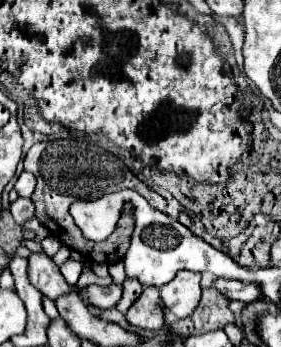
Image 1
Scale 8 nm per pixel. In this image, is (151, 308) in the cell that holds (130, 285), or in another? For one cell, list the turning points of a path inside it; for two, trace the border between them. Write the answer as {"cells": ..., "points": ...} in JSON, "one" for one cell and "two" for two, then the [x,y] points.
{"cells":"two","points":[[125,315],[127,310],[135,303],[135,300],[142,294],[144,287]]}

